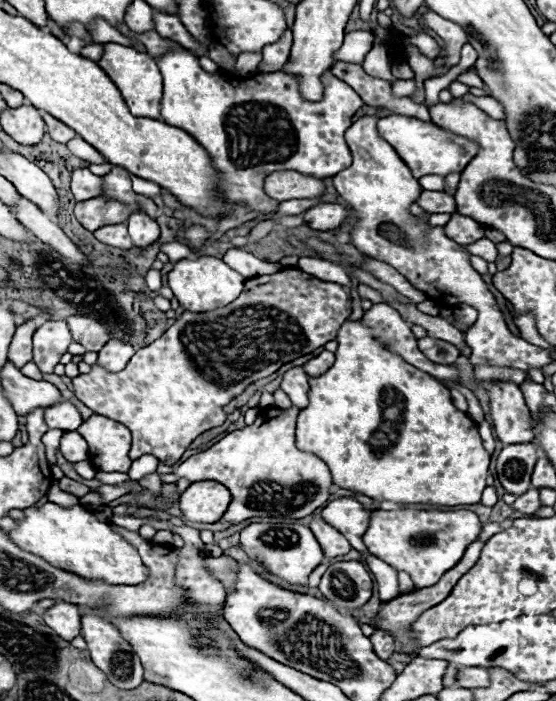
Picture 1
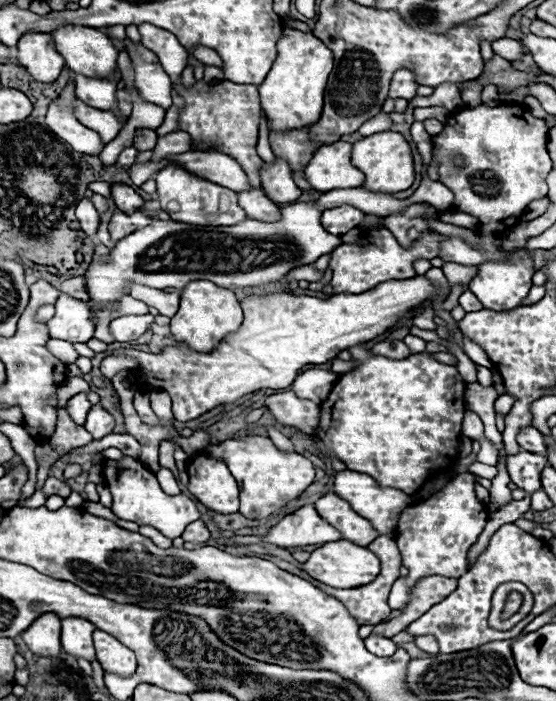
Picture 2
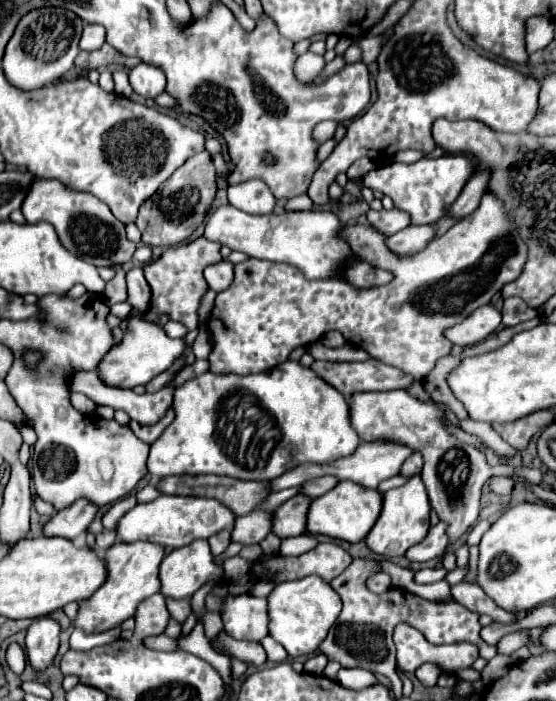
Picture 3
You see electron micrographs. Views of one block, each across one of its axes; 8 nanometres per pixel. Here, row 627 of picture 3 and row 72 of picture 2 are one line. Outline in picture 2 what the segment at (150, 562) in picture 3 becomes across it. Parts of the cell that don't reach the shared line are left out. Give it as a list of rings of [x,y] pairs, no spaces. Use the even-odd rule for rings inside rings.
[[[62,26],[52,34],[56,50],[60,50],[72,72],[88,78],[112,78],[116,74],[118,50],[98,28]]]

